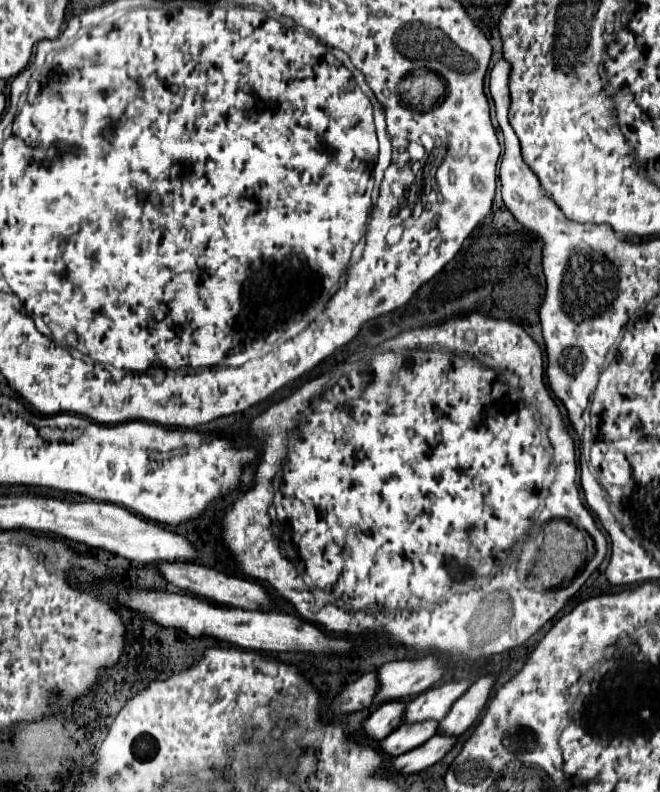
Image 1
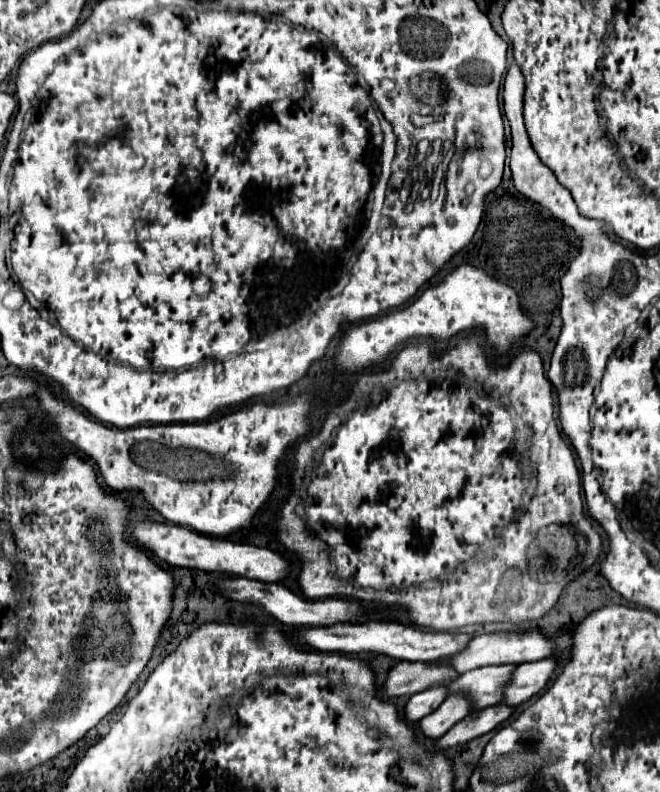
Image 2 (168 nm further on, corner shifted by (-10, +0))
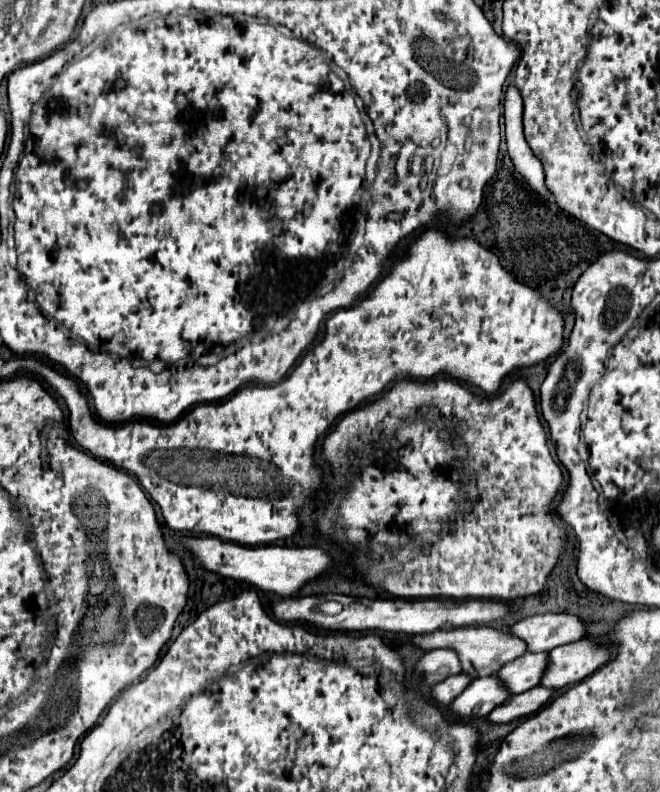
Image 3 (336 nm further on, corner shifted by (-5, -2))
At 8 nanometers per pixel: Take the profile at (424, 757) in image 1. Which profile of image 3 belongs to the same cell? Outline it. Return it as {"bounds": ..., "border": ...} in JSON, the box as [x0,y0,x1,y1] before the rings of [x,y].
{"bounds":[488,687,554,723],"border":[[[534,687],[532,691],[524,691],[520,695],[512,695],[504,705],[496,707],[488,719],[492,723],[510,723],[514,719],[520,719],[520,717],[528,717],[532,713],[536,713],[538,709],[542,709],[550,697],[552,697],[554,689],[546,689],[546,687]]]}

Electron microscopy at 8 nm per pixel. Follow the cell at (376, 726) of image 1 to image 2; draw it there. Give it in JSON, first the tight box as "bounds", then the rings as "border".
{"bounds":[405,687,447,723],"border":[[[431,687],[421,693],[415,693],[405,705],[405,719],[409,723],[417,723],[431,711],[435,711],[447,697],[447,687]]]}

